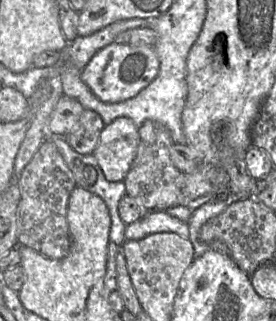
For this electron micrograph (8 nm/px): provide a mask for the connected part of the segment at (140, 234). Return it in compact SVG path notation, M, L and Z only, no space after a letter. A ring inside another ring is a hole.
M181 205L173 206L166 211L145 211L140 219L126 225L125 239L140 240L160 232L173 232L184 238L189 238L187 222L192 213L193 210Z

